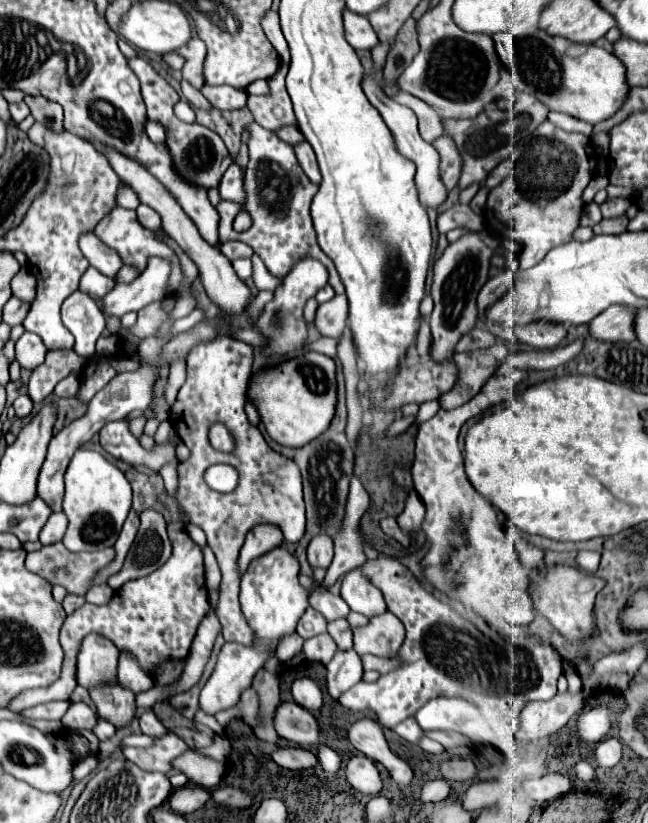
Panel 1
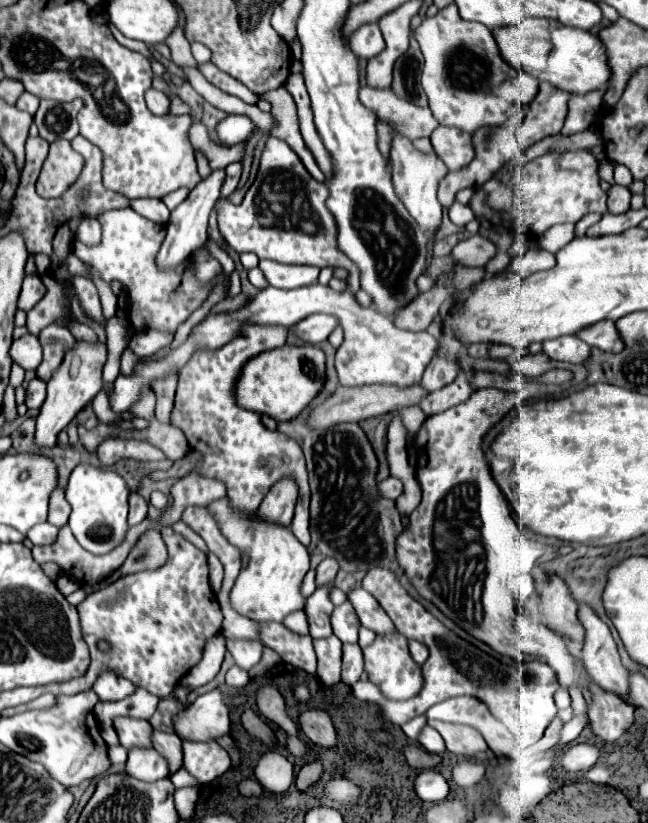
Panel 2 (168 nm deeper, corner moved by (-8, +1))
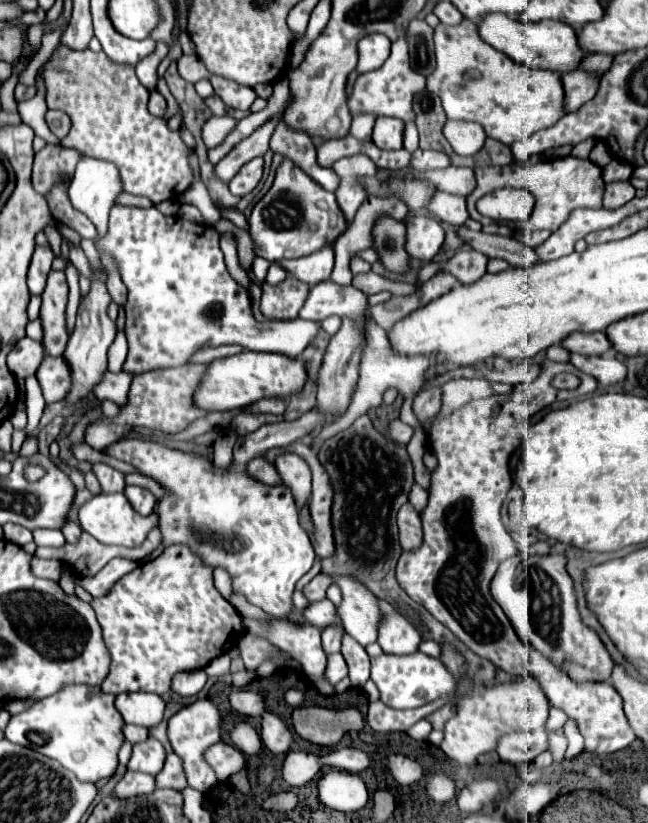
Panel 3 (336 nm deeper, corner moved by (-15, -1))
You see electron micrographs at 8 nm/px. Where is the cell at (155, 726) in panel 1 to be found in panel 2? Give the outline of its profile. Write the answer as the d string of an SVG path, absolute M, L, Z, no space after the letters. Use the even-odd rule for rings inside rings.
M154 730L152 732L152 744L154 748L160 748L168 760L172 760L172 772L182 768L182 740L174 732L162 732Z

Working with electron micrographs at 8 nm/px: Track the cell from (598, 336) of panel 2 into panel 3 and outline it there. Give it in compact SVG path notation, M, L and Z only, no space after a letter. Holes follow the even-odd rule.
M571 332L567 338L561 340L561 344L567 352L579 352L579 354L597 354L601 356L611 348L611 342L607 340L605 332L597 334L583 334L583 332Z

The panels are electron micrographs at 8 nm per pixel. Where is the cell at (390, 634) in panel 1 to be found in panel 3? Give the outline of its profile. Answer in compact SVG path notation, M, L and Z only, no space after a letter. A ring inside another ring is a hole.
M423 652L407 654L407 656L391 656L381 654L371 660L371 680L377 684L381 692L381 702L391 708L419 708L433 700L441 700L453 694L457 682L453 674L445 668L439 658L431 658Z

